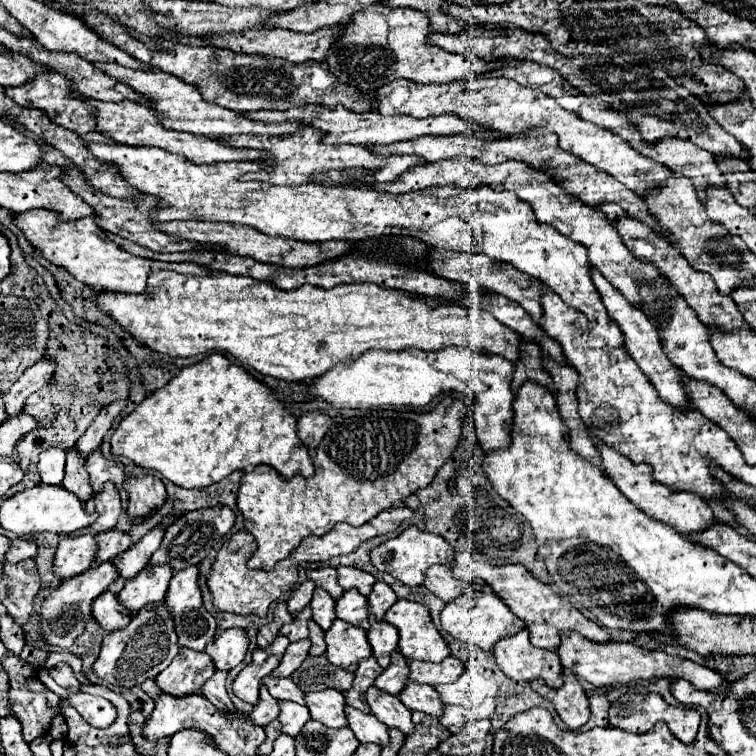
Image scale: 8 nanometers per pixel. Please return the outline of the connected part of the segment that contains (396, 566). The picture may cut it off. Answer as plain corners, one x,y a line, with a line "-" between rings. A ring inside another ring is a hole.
409,526
399,536
389,538
387,542
375,546
369,552
369,558
371,558
371,564
379,572
387,572
387,574
395,576
405,586
419,586
419,584
423,584
423,580
425,580
423,574
429,566
433,566
433,564
453,564
455,550
445,538
431,534
431,532
425,532
425,530
419,530
417,526

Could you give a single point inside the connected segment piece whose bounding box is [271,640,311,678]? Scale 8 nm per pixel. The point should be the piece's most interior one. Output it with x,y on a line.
297,652

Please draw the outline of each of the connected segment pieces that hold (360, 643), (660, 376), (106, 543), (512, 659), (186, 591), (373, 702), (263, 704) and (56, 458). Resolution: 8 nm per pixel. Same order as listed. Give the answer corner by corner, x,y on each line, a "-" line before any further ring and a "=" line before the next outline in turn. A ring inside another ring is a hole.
335,620
325,632
327,650
325,656
331,664
353,672
359,660
371,656
367,634
363,628
355,628
343,620
=
591,266
591,280
593,280
593,284
595,284
595,288
597,288
597,292
601,294
601,300
603,300
603,304
605,304
605,308
607,308
607,314
611,316
611,320
621,328
621,332
623,332
623,336
625,336
625,348
629,350
629,356
637,362
637,366
643,370
643,374
651,380
651,384
655,386
655,390
659,392
659,396
665,400
665,402
669,402
669,404
673,404
673,406
677,406
677,408
683,408
683,406
687,406
689,404
689,400
687,400
687,396
685,396
685,388
683,388
683,380
681,380
681,372
671,364
671,360
665,356
665,352
663,352
663,346
661,346
661,340
659,340
659,334
657,334
657,328
651,324
651,320
639,310
639,308
635,308
635,306
631,306
631,304
627,304
627,300
623,300
623,296
621,296
621,292
617,290
617,288
613,288
605,278
603,278
603,274
599,272
599,270
595,270
593,266
=
109,530
103,534
95,536
97,544
99,544
99,552
95,554
95,562
93,564
103,564
109,562
111,558
115,558
117,554
125,552
127,548
131,548
131,538
125,532
119,530
=
521,630
515,636
503,638
493,648
499,670
513,678
531,682
543,678
549,688
561,688
561,662
557,652
535,648
529,642
529,632
=
197,566
175,572
171,578
169,590
165,594
165,604
167,604
167,610
171,612
173,622
175,622
179,648
191,648
195,652
201,652
201,650
205,650
205,644
215,636
217,626
215,626
215,618
201,604
201,590
197,584
197,574
199,574
=
371,686
371,688
367,688
365,700
371,708
371,714
375,714
387,728
397,728
405,736
409,736
413,732
411,712
401,704
401,700
397,700
397,696
385,694
385,692
375,692
375,688
=
265,686
259,688
259,702
255,704
253,712
249,714
249,720
253,720
253,724
259,724
259,726
267,726
269,722
277,720
279,716
279,702
267,692
=
49,448
39,456
37,464
41,482
47,486
59,486
65,476
65,452
59,448

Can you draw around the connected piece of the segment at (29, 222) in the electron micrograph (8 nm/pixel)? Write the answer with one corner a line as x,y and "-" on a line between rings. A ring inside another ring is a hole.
31,210
31,212
13,214
13,222
25,234
29,244
41,252
45,260
49,260
55,266
65,268
79,282
95,290
141,294
147,290
147,276
155,270
173,270
173,272
191,274
191,276
209,274
207,268
197,266
197,264
187,264
187,262
171,264
171,262
155,262
155,260
133,256
121,250
115,242
111,242
107,234
95,224
93,216
83,218
83,220
73,220
73,222
59,222
57,216
59,214
51,210

